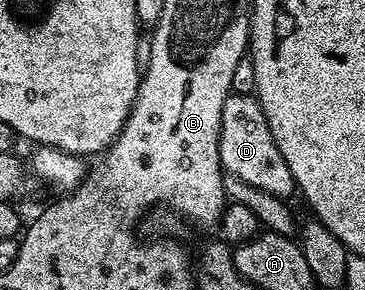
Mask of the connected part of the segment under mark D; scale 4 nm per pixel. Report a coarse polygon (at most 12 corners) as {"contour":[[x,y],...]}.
{"contour":[[228,94],[226,174],[286,199],[292,173],[254,94]]}

